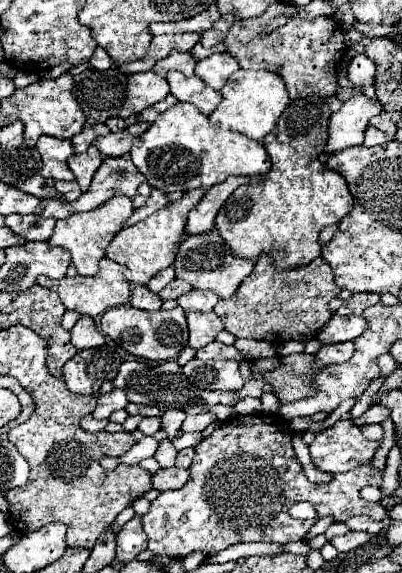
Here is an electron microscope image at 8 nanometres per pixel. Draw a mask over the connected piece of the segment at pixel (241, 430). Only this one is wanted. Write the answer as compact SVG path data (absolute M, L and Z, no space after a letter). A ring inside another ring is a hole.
M236 415L226 421L220 429L216 429L210 437L206 437L200 445L196 445L196 455L190 465L190 479L178 491L160 493L150 511L142 517L144 533L148 535L148 549L156 555L168 557L186 557L192 551L218 553L234 543L242 541L264 541L264 543L290 543L302 541L304 535L314 525L314 519L298 521L288 515L288 509L298 501L308 501L316 509L316 517L332 517L334 521L348 521L354 515L370 515L376 521L386 517L386 509L378 503L368 503L360 497L360 489L366 485L378 487L382 481L382 473L376 471L370 463L356 467L354 471L336 475L326 485L314 485L306 479L300 461L296 459L292 447L294 433L290 431L290 423L278 415Z

